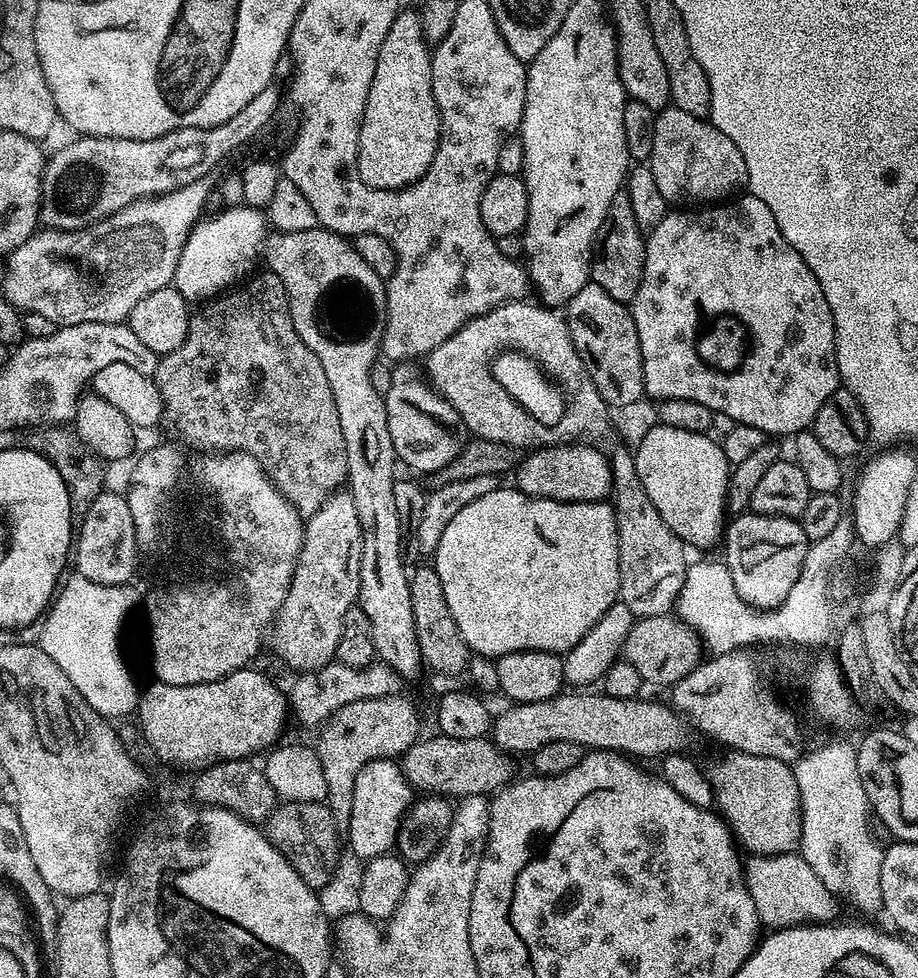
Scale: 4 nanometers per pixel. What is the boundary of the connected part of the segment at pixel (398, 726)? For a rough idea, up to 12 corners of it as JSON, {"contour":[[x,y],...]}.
{"contour":[[404,694],[342,706],[314,744],[328,809],[346,818],[354,782],[421,739]]}

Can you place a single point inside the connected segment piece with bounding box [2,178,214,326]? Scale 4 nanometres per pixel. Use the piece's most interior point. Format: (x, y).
(98, 274)

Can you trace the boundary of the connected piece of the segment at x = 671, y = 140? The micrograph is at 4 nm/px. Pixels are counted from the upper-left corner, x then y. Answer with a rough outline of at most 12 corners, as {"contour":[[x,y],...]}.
{"contour":[[656,112],[650,167],[672,206],[724,202],[746,158],[711,119]]}

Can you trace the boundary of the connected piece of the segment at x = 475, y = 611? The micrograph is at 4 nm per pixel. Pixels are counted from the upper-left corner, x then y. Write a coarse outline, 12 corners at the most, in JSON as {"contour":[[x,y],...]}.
{"contour":[[498,486],[434,553],[473,653],[569,652],[617,603],[611,503]]}

